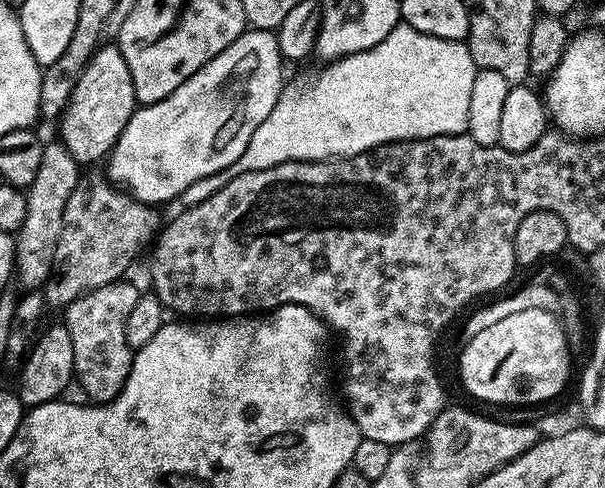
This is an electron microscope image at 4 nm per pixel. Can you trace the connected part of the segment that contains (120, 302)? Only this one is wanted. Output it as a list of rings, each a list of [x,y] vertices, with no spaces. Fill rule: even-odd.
[[[119,279],[110,285],[93,289],[91,293],[77,297],[64,310],[64,324],[68,327],[68,335],[72,335],[76,385],[94,403],[105,403],[120,395],[134,362],[134,353],[124,335],[124,323],[128,323],[128,315],[140,296],[140,289],[128,282]]]

